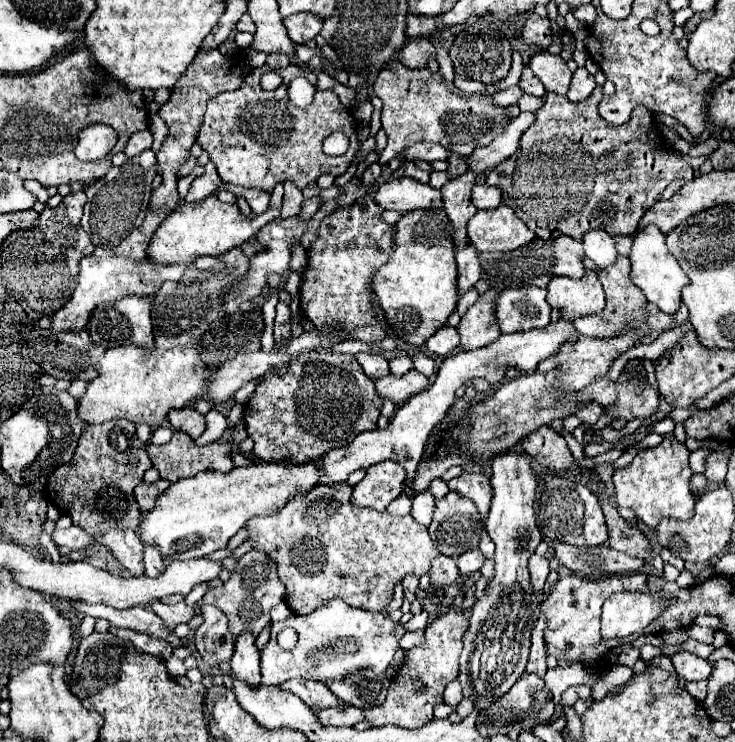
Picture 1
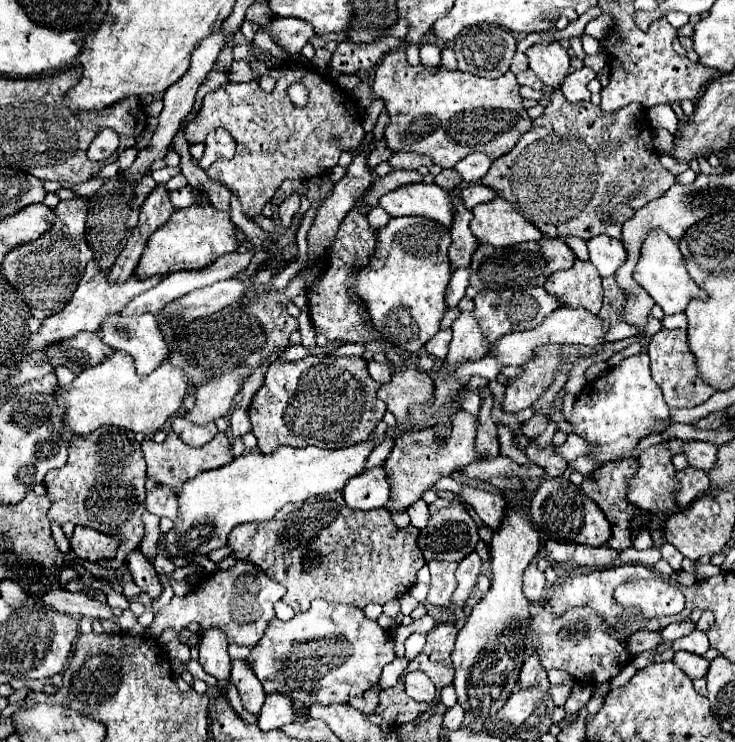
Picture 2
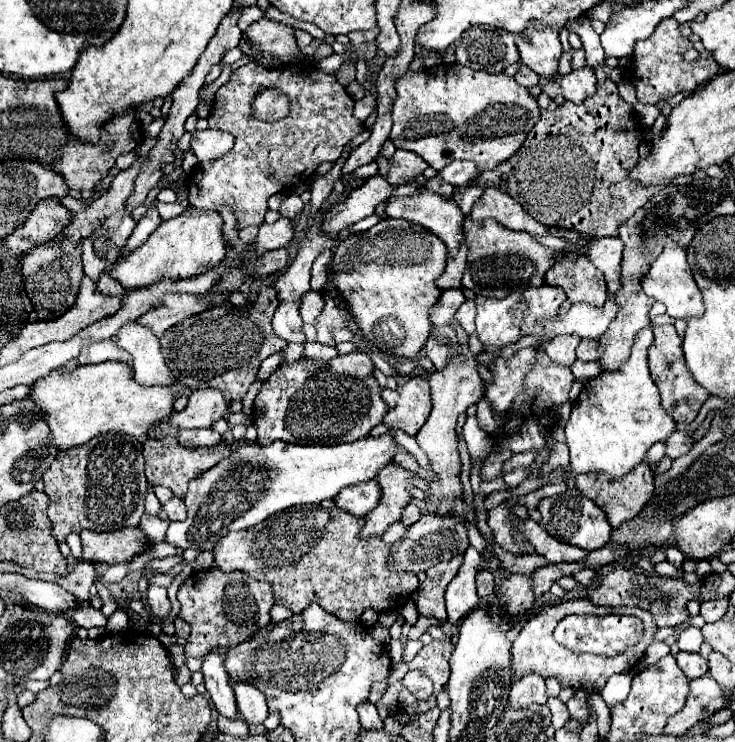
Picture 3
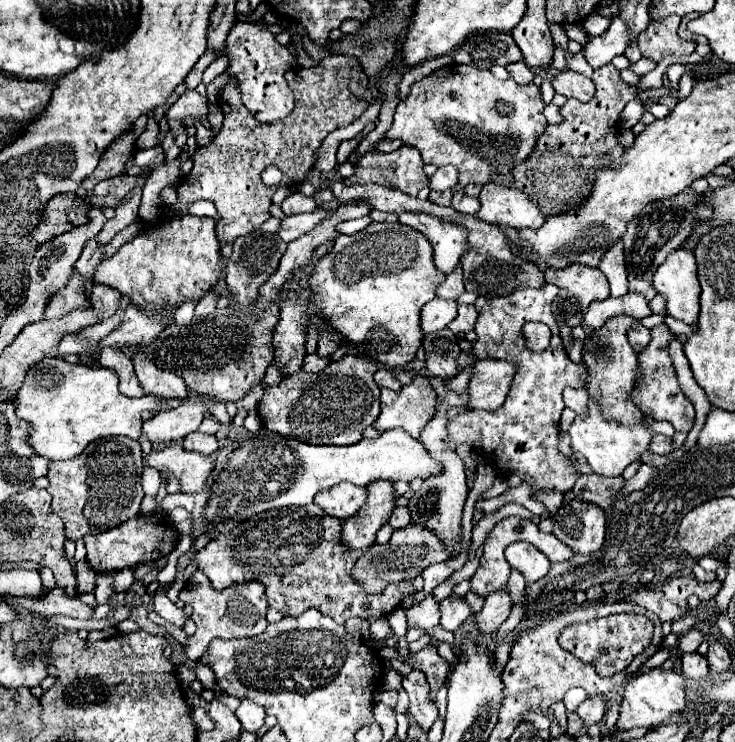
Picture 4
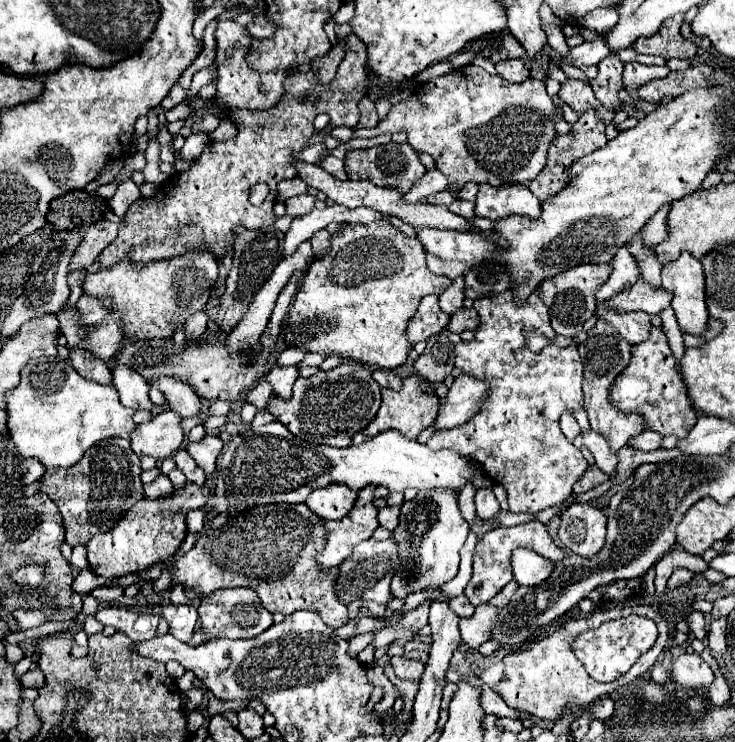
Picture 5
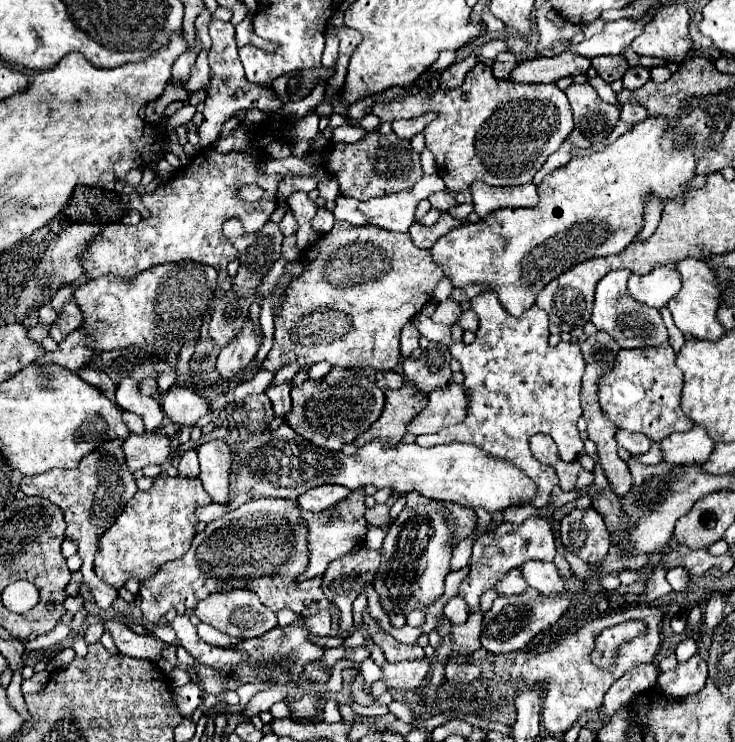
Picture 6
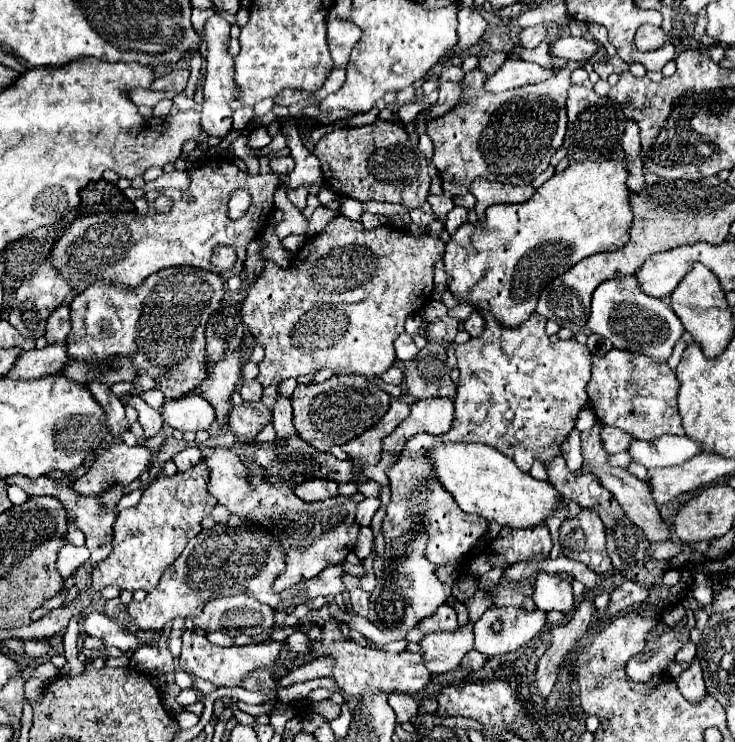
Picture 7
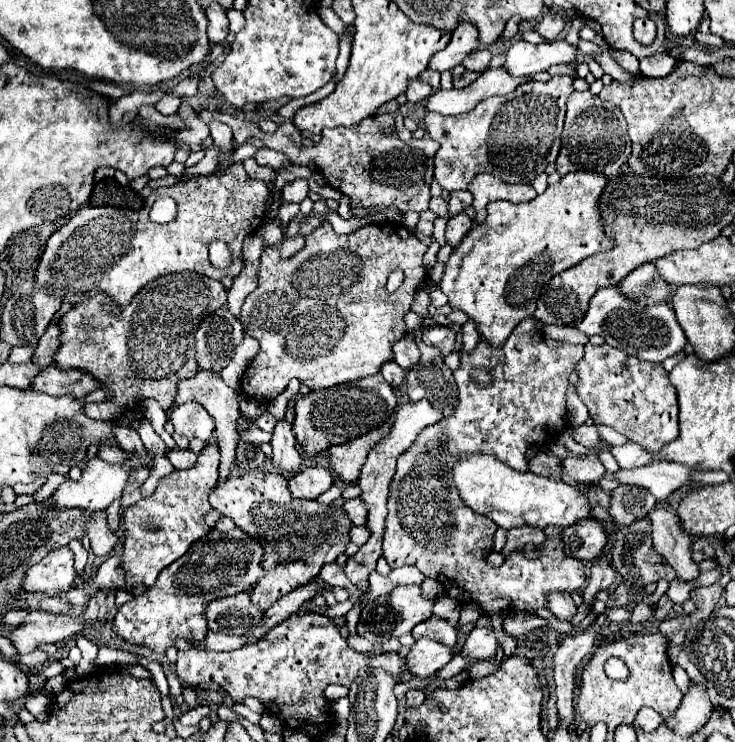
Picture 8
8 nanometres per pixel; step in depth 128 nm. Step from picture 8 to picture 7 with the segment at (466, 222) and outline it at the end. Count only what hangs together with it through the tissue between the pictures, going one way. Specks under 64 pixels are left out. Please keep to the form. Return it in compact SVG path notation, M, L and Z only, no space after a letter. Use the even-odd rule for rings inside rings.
M456 206L456 208L446 216L446 224L444 224L444 228L446 228L448 234L454 234L454 232L456 232L462 224L466 224L466 222L468 222L468 210Z

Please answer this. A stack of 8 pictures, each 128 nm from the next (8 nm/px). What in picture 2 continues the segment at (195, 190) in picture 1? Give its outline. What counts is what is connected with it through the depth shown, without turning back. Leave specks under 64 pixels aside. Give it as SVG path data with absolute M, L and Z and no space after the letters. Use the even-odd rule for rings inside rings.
M224 128L210 130L208 136L206 136L204 146L206 146L206 150L204 150L204 156L200 160L202 168L208 168L212 162L215 162L219 158L231 159L236 151L234 138ZM186 186L186 188L182 188L182 190L170 192L170 202L172 202L174 208L190 206L190 204L194 204L196 200L198 200L198 190L194 190L194 188L190 188L190 186Z

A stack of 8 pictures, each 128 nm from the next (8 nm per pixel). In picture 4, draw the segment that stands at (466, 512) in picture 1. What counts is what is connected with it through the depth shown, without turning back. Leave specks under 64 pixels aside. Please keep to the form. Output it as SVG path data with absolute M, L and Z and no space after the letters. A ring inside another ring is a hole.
M406 526L402 530L394 530L388 544L370 546L354 564L352 576L356 582L362 584L362 590L366 594L382 594L388 584L400 582L400 580L412 580L418 574L422 574L422 570L428 568L430 564L444 562L446 558L448 558L448 552L444 550L444 546L436 536L432 536L428 530Z

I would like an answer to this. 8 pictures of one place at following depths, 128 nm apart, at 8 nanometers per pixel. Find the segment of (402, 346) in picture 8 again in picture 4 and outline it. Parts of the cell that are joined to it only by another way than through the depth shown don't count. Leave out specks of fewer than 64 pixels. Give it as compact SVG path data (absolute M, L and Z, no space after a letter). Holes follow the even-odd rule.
M434 298L422 306L420 328L424 334L432 334L436 330L444 330L454 318L456 318L456 302Z

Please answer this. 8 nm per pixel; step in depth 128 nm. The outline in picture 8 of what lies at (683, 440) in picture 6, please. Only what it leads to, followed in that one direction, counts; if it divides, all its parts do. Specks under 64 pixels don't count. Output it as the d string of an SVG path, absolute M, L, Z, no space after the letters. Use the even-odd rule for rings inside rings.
M636 442L614 446L610 452L620 468L640 468L654 460L654 454L650 454L646 448L640 448Z

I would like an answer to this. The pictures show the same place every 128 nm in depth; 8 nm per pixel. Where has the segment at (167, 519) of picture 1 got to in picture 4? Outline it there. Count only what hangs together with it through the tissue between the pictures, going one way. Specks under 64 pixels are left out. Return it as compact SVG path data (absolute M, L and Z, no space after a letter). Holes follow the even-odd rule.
M262 426L254 434L244 432L230 440L224 450L216 452L214 464L218 464L218 470L208 476L208 484L202 492L168 494L160 502L164 510L182 506L192 514L192 538L198 538L202 532L216 538L222 532L230 532L242 520L248 520L248 516L260 514L268 508L312 504L316 492L328 490L340 482L364 488L376 480L428 480L442 470L442 464L434 460L418 440L400 428L386 430L376 440L360 440L352 446L310 446L294 438L284 438Z

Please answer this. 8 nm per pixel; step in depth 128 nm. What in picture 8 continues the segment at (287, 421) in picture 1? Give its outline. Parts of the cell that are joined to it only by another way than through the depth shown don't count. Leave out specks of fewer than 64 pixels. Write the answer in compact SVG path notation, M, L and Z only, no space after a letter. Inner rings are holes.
M374 374L372 378L362 378L348 386L332 386L298 398L292 430L302 452L314 456L322 450L328 450L330 446L350 442L374 428L380 428L382 424L390 422L394 410L396 396L392 386L380 374Z

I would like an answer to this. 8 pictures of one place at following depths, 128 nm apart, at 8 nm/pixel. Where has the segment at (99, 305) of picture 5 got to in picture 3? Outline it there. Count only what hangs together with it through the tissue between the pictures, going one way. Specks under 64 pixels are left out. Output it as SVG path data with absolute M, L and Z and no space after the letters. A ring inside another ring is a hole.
M102 272L102 276L100 276L100 280L96 282L96 290L100 292L100 294L106 294L106 296L124 296L124 288L116 282L116 280L112 280L112 276L108 274L108 272Z

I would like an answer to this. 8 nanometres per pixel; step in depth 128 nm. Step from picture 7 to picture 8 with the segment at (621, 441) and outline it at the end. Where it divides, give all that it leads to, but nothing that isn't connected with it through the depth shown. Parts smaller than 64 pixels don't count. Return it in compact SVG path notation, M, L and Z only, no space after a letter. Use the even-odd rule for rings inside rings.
M582 424L582 426L578 426L578 428L574 430L574 440L576 440L576 442L580 442L582 446L586 446L586 448L594 448L594 446L598 446L600 436L598 436L596 426Z

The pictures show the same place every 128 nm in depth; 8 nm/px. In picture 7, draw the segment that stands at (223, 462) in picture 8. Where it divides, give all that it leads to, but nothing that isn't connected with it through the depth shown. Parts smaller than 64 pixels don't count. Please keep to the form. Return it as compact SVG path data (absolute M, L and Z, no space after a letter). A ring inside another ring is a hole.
M236 350L226 360L214 364L212 374L198 384L200 396L208 400L216 412L216 422L222 430L228 428L228 414L230 414L230 396L240 382L240 368L242 368L244 352Z

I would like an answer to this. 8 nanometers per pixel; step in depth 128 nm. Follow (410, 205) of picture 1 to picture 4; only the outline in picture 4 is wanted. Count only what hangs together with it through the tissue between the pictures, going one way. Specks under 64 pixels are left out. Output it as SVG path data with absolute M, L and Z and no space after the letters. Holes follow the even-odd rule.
M402 212L398 214L398 218L402 224L418 230L428 238L434 250L434 264L442 274L452 272L460 264L462 254L468 250L464 228L440 218L432 218L428 214Z

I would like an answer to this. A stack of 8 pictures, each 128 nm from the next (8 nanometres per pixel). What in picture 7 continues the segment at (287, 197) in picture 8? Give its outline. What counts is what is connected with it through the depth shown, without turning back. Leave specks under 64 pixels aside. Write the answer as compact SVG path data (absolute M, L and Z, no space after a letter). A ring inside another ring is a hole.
M298 186L298 188L286 188L286 194L288 194L288 198L290 198L290 202L294 204L294 206L298 206L300 210L304 210L304 206L306 206L306 196L308 196L308 186Z

